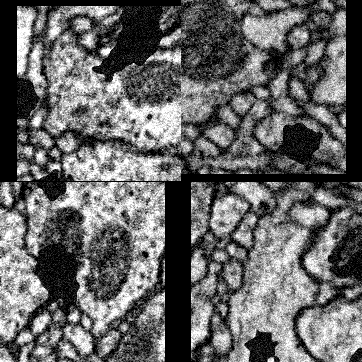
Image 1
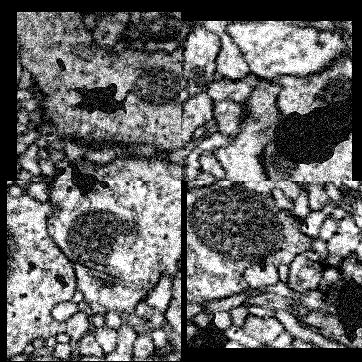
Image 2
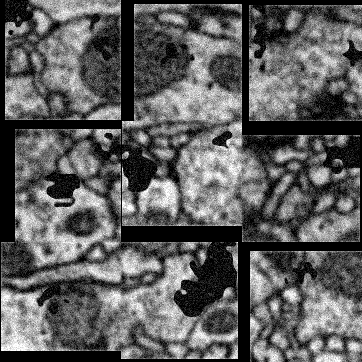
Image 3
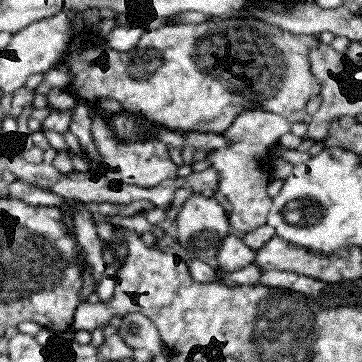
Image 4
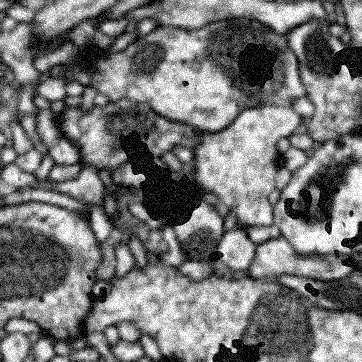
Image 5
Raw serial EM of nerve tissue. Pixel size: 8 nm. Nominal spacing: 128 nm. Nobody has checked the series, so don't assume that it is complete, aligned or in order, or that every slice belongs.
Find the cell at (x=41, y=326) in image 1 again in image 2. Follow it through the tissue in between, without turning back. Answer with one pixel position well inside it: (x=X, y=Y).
(x=63, y=311)

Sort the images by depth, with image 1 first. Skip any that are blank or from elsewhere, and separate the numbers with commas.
1, 2, 3, 4, 5

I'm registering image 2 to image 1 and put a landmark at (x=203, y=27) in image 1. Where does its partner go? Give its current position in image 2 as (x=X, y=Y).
(x=226, y=200)

